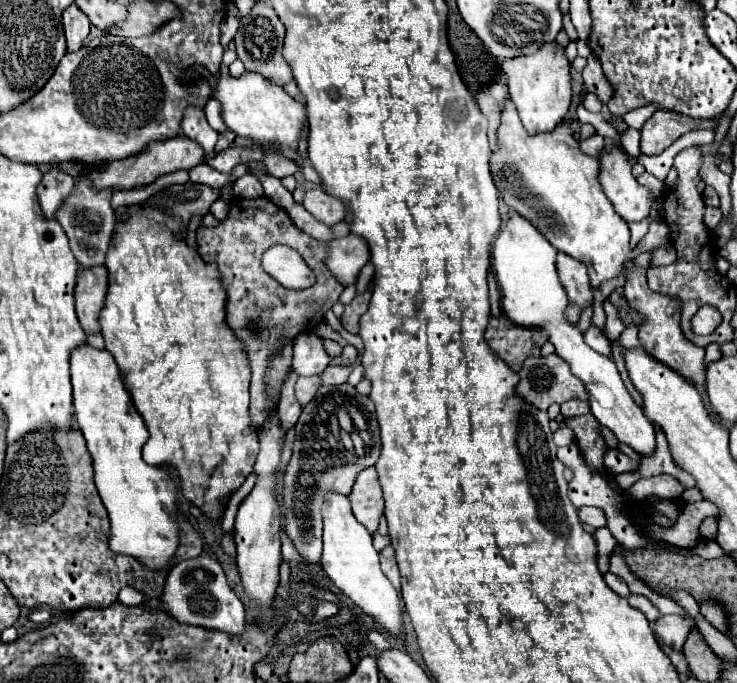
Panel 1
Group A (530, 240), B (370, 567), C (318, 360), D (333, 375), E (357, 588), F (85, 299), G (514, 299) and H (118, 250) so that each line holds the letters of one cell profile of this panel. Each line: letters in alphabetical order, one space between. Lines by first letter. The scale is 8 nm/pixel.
A G
B E
C
D
F
H

